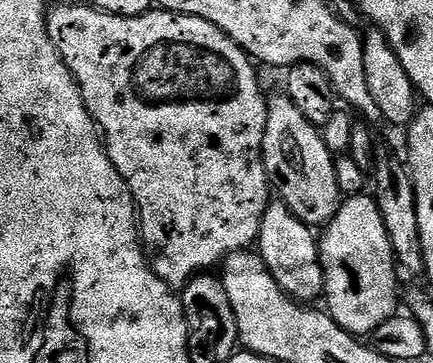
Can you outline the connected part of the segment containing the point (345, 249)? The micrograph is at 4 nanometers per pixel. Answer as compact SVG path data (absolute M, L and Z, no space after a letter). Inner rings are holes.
M345 196L340 202L334 219L330 219L327 225L323 226L318 237L318 244L320 247L319 261L322 263L324 272L323 300L328 301L326 311L336 320L338 327L342 327L353 335L370 335L375 329L382 327L386 319L397 316L396 304L400 305L402 301L400 281L396 278L398 264L392 250L390 235L387 234L386 224L382 219L382 211L379 209L375 196Z

